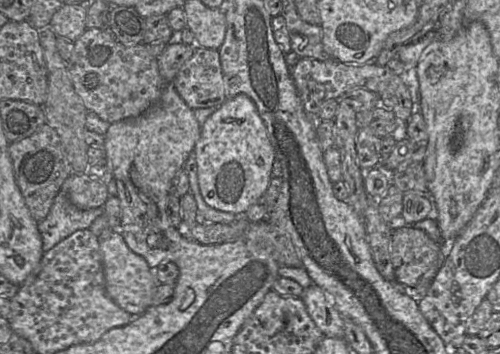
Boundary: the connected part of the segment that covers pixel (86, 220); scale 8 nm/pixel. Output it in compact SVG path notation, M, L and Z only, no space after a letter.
M59 191L47 216L38 223L43 253L77 230L87 229L104 212L104 207L82 210L71 203L64 192Z

